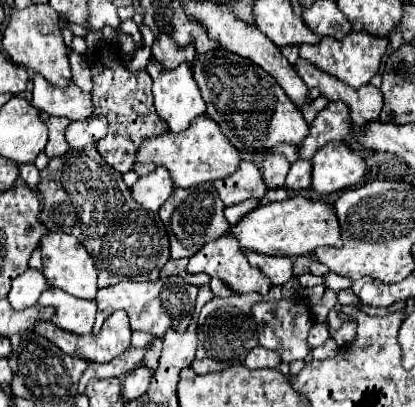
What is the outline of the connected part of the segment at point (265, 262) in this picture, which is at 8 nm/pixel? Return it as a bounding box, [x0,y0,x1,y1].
[244,253,294,285]

